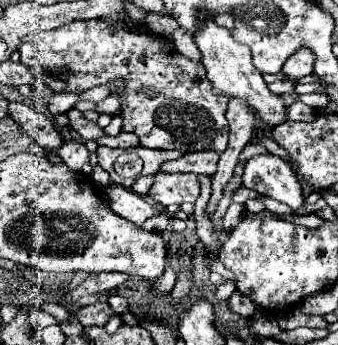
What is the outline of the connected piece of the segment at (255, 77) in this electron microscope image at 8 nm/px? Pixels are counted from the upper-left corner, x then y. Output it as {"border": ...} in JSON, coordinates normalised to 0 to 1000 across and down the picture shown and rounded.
{"border":[[[607,61],[601,78],[577,101],[577,125],[583,125],[583,136],[589,136],[595,159],[601,159],[595,183],[612,200],[612,223],[618,223],[636,270],[654,270],[654,275],[666,275],[678,287],[725,293],[760,328],[760,339],[796,368],[814,368],[814,362],[825,362],[825,357],[837,357],[849,345],[849,310],[837,299],[837,281],[796,264],[796,252],[778,235],[772,212],[743,183],[737,136],[707,130],[701,119],[689,119],[678,84],[648,78],[630,61]]]}

